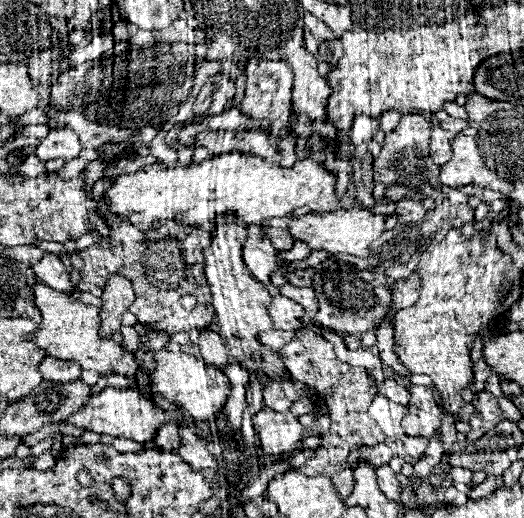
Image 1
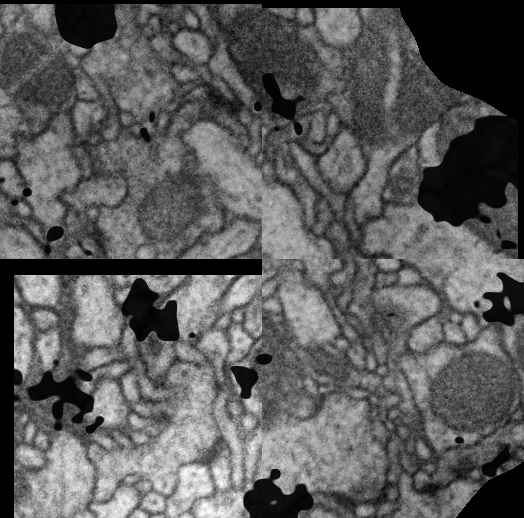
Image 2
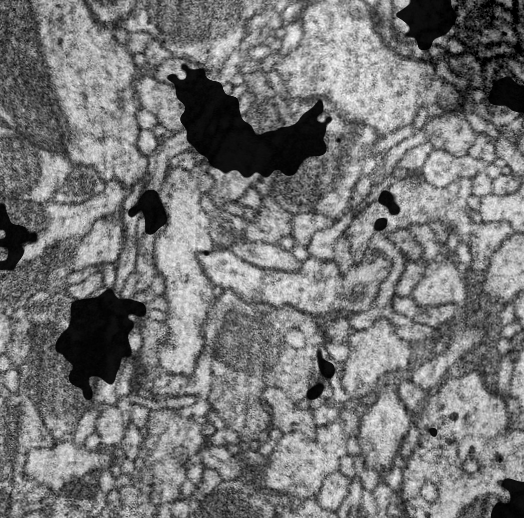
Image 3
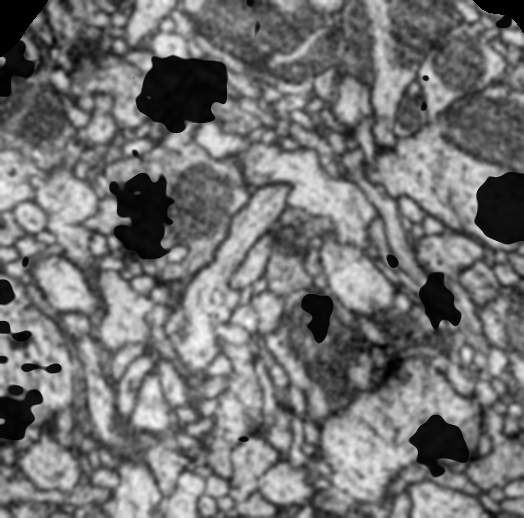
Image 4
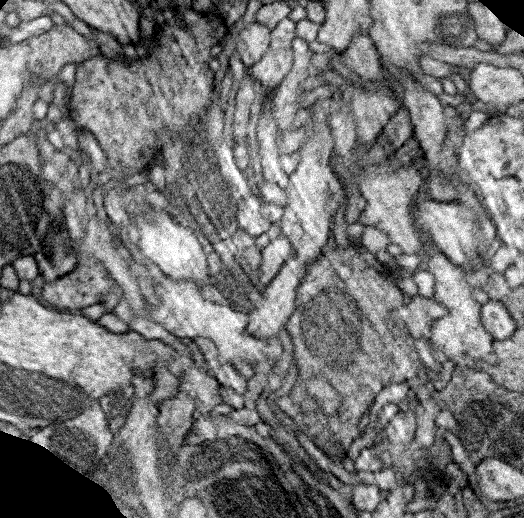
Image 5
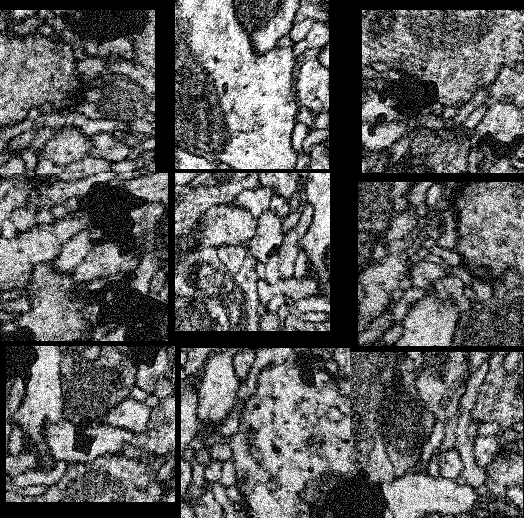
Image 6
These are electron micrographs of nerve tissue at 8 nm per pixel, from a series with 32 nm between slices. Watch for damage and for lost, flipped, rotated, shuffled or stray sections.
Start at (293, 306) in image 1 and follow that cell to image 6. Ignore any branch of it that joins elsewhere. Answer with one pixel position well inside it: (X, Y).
(164, 387)

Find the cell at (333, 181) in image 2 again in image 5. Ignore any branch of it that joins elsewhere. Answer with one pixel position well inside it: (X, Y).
(174, 421)

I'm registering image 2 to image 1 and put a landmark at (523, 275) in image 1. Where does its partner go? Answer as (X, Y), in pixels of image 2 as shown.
(387, 488)

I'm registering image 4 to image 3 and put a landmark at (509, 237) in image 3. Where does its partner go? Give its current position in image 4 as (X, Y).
(160, 492)

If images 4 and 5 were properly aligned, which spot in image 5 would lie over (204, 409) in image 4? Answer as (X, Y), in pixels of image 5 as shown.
(311, 113)

